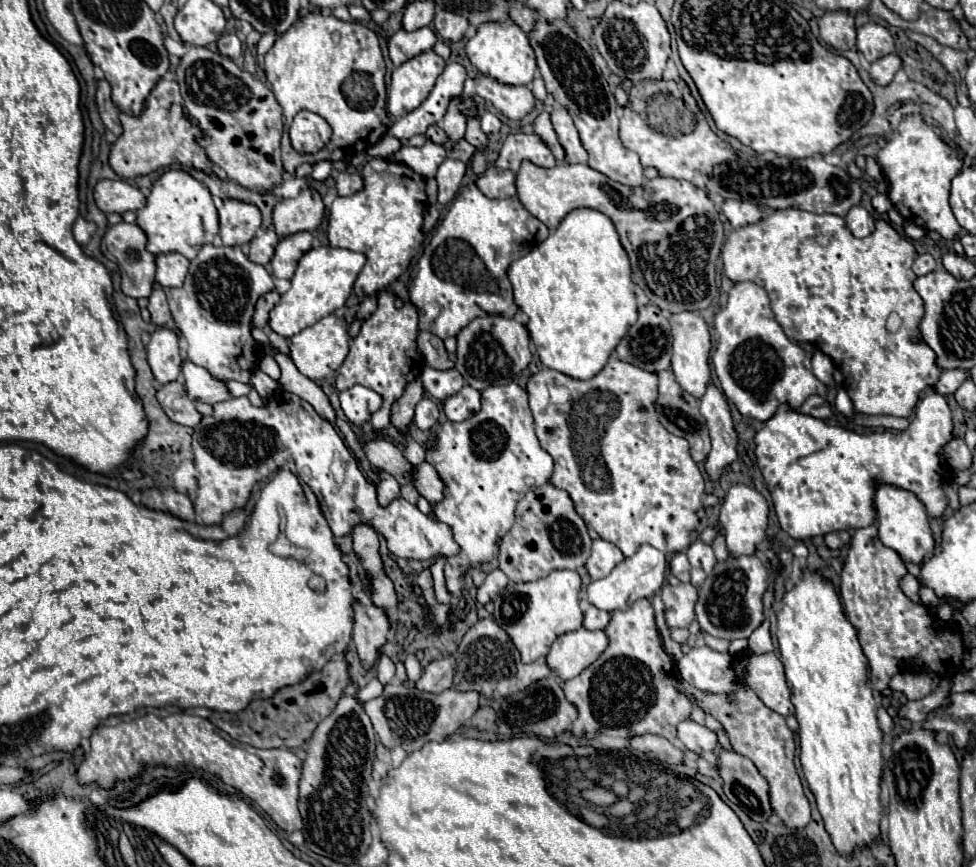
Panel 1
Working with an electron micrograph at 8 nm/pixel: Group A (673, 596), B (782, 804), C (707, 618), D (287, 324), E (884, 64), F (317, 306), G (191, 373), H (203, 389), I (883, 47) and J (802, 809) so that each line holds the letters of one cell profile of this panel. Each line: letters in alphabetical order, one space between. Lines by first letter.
A
B J
C
D F
E
G H
I

